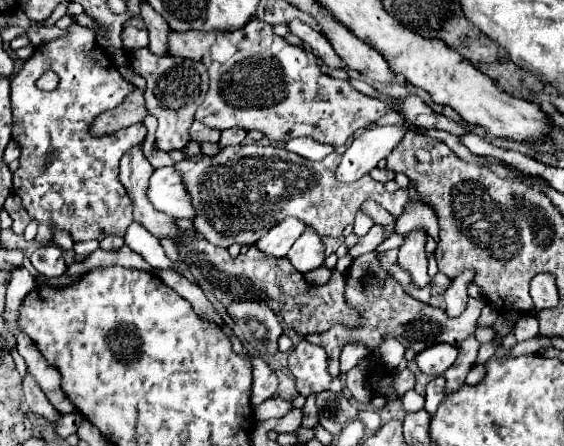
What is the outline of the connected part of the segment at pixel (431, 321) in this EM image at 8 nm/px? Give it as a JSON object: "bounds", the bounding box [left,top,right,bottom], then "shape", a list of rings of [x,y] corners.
{"bounds":[306,251,482,377],"shape":[[[376,251],[364,253],[352,261],[352,265],[346,273],[345,297],[350,297],[350,303],[356,305],[356,309],[366,315],[364,317],[366,323],[362,325],[362,329],[348,329],[345,325],[334,325],[326,333],[306,335],[306,341],[324,347],[324,351],[328,355],[328,373],[332,377],[338,377],[340,353],[350,343],[362,343],[372,353],[384,343],[386,335],[392,335],[394,329],[398,329],[396,339],[402,341],[402,345],[406,349],[420,353],[426,347],[432,347],[436,343],[450,343],[450,345],[458,347],[476,329],[476,321],[478,321],[480,311],[482,311],[482,301],[470,297],[466,311],[460,317],[450,319],[442,309],[410,297],[402,289],[402,285],[388,271],[382,269],[380,257],[382,257],[382,253],[376,253]]]}

